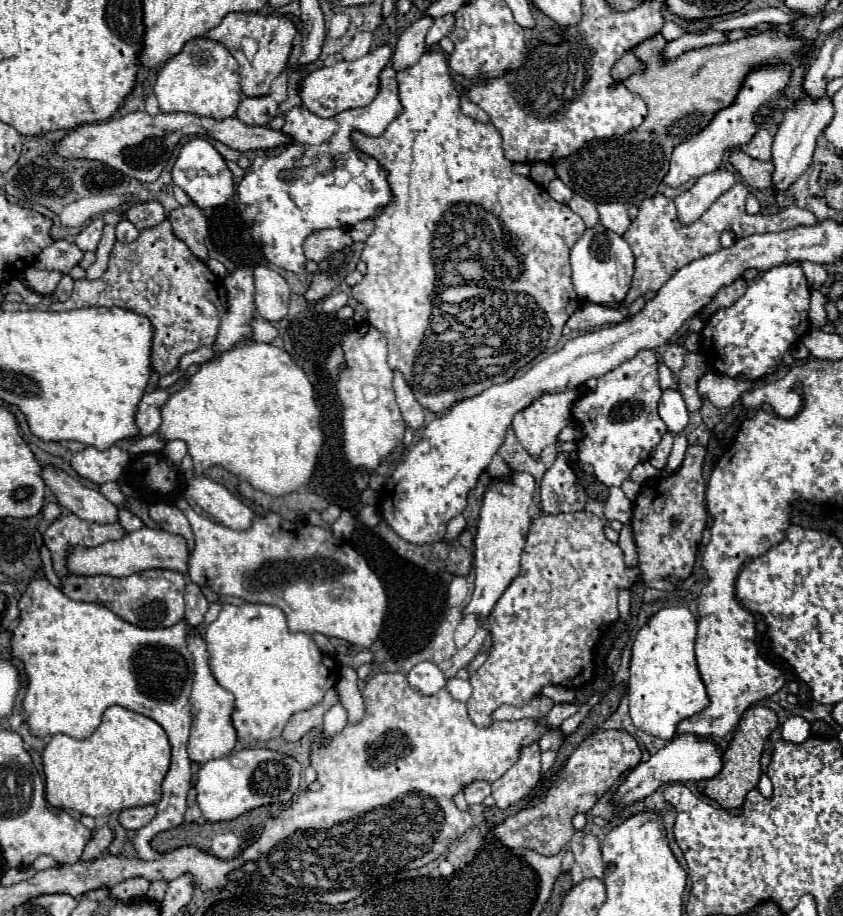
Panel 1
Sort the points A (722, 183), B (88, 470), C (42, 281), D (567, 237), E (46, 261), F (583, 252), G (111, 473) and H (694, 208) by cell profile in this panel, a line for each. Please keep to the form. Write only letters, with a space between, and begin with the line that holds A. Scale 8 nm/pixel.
A H
B G
C
D
E
F

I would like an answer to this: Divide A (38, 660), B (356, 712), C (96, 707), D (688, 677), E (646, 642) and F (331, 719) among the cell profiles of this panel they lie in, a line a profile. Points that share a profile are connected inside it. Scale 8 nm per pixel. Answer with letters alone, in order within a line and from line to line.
A C
B
D E
F

